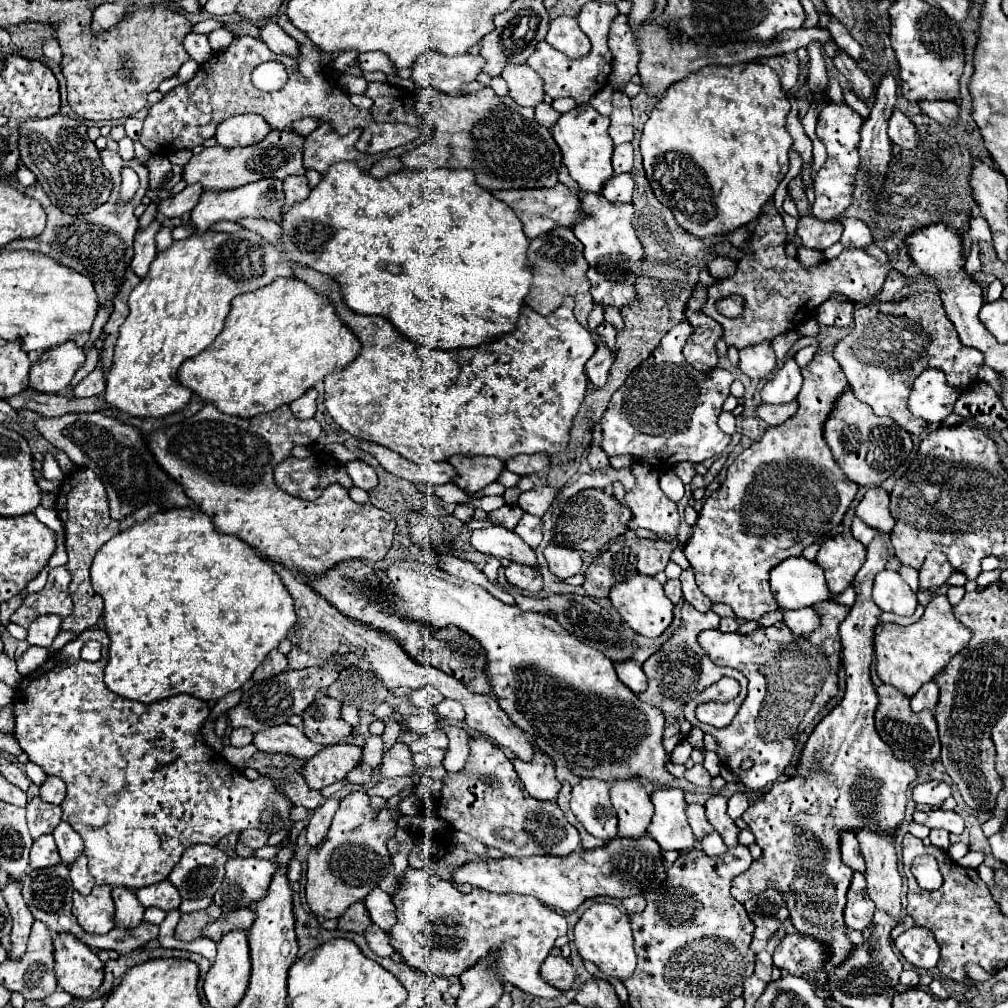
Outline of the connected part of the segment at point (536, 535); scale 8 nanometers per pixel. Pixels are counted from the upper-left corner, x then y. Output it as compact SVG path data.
M523 515L523 519L517 523L517 527L513 529L513 533L517 533L529 547L537 549L543 537L543 521L535 515Z

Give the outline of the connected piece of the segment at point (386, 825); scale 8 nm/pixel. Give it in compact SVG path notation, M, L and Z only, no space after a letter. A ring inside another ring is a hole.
M353 791L341 801L325 839L311 849L307 861L307 903L317 917L339 917L351 903L363 901L367 893L387 877L391 855L387 839L397 831L393 811L375 809L365 791Z

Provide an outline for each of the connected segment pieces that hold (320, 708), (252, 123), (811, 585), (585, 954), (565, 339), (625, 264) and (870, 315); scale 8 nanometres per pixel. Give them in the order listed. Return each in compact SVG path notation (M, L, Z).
M317 697L303 713L305 735L323 747L337 743L353 733L353 727L341 719L341 703L331 697Z
M237 115L231 119L225 119L217 127L217 143L223 147L237 147L237 145L253 145L259 143L267 133L269 125L259 115Z
M789 557L771 569L771 591L781 607L801 609L811 607L821 601L835 599L835 603L853 605L853 591L847 589L843 595L829 595L825 585L825 577L821 567L815 561L807 561L805 557Z
M595 903L583 913L579 923L575 925L575 947L583 961L595 963L599 971L605 973L607 977L625 981L635 971L637 957L633 949L633 935L631 935L629 919L625 913L621 913L617 907L609 903Z
M297 265L297 273L301 277L301 281L305 281L307 285L311 285L317 293L321 293L323 297L327 297L337 315L341 315L341 321L353 331L353 335L359 339L361 343L361 351L359 355L355 357L355 361L351 361L345 369L341 369L339 373L331 373L325 377L325 407L329 411L329 415L335 419L335 423L339 423L345 431L349 431L353 437L361 439L361 441L369 441L369 443L377 443L377 445L385 445L387 449L403 455L405 459L413 461L413 463L427 463L427 461L447 461L451 455L469 455L469 457L497 457L501 461L507 461L515 455L521 455L521 453L547 453L547 455L553 455L553 453L559 453L559 451L565 451L565 447L569 445L569 431L573 427L573 417L579 413L579 407L587 395L587 375L583 371L583 365L593 357L595 353L595 341L593 341L593 335L589 329L585 329L581 323L577 323L575 315L573 315L573 297L565 297L561 307L557 307L557 311L549 313L547 317L535 313L529 305L523 305L521 309L521 315L519 315L519 321L517 321L517 327L509 333L509 335L499 335L497 339L491 339L489 343L483 343L483 345L477 345L477 347L469 347L469 349L453 349L453 351L441 351L441 349L425 349L423 345L417 345L413 341L409 341L403 333L399 333L393 323L383 317L367 317L367 315L359 315L359 313L353 313L345 303L343 299L339 297L339 285L329 279L329 275L323 275L323 273L317 273L317 271L311 271L311 269L301 269L301 265Z
M581 195L581 213L585 219L579 219L577 225L573 225L573 233L583 243L585 261L589 263L587 279L591 283L591 295L595 303L601 303L603 307L613 305L617 309L637 303L633 291L637 277L627 273L639 271L643 263L643 245L633 227L633 205L609 203L603 195Z
M917 293L901 303L875 303L857 309L853 331L833 349L841 363L849 385L857 399L867 403L877 415L887 415L909 433L921 433L927 423L909 415L907 397L913 379L923 367L941 369L951 387L963 389L977 381L983 355L971 347L963 347L957 339L953 323L947 319L937 293Z

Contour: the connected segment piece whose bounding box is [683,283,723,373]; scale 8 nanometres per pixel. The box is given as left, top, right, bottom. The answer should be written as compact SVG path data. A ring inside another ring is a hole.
M697 283L697 287L685 307L685 319L693 325L693 333L683 347L683 355L685 355L687 363L691 363L695 369L707 373L719 361L715 343L723 335L723 327L703 313L705 291L707 291L707 287Z

